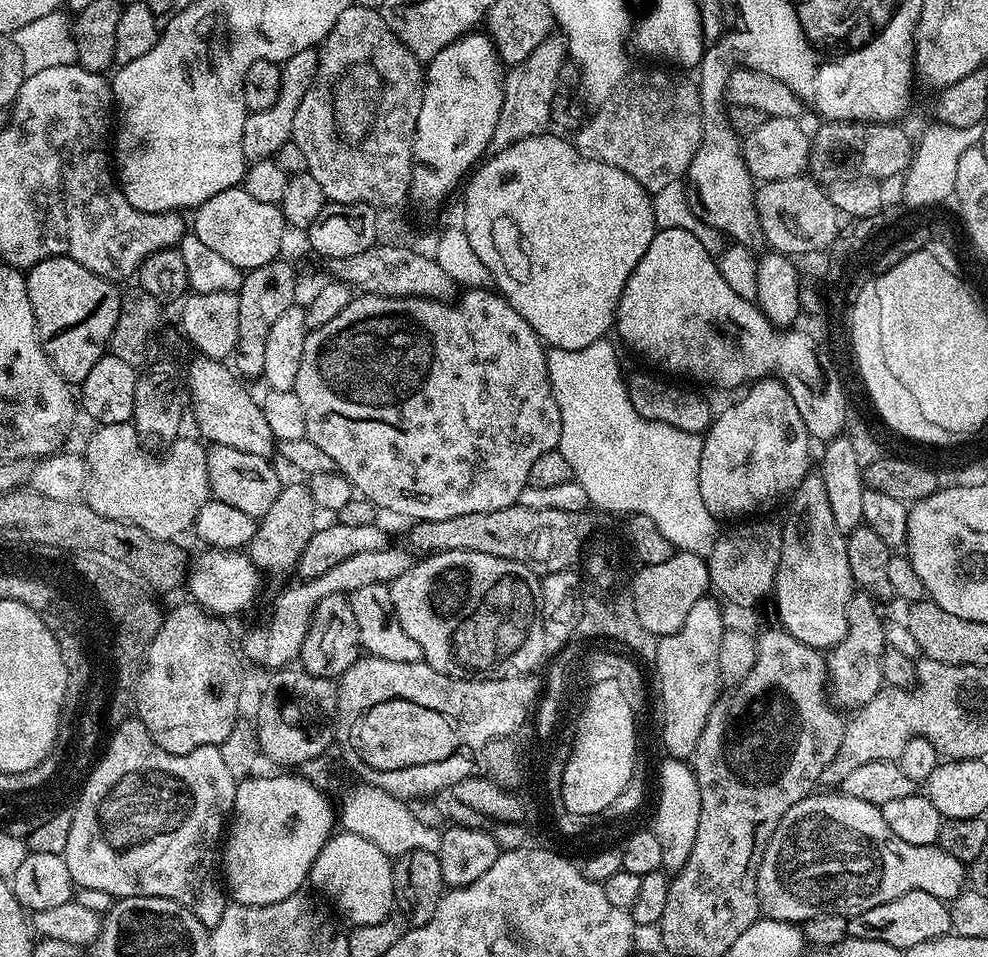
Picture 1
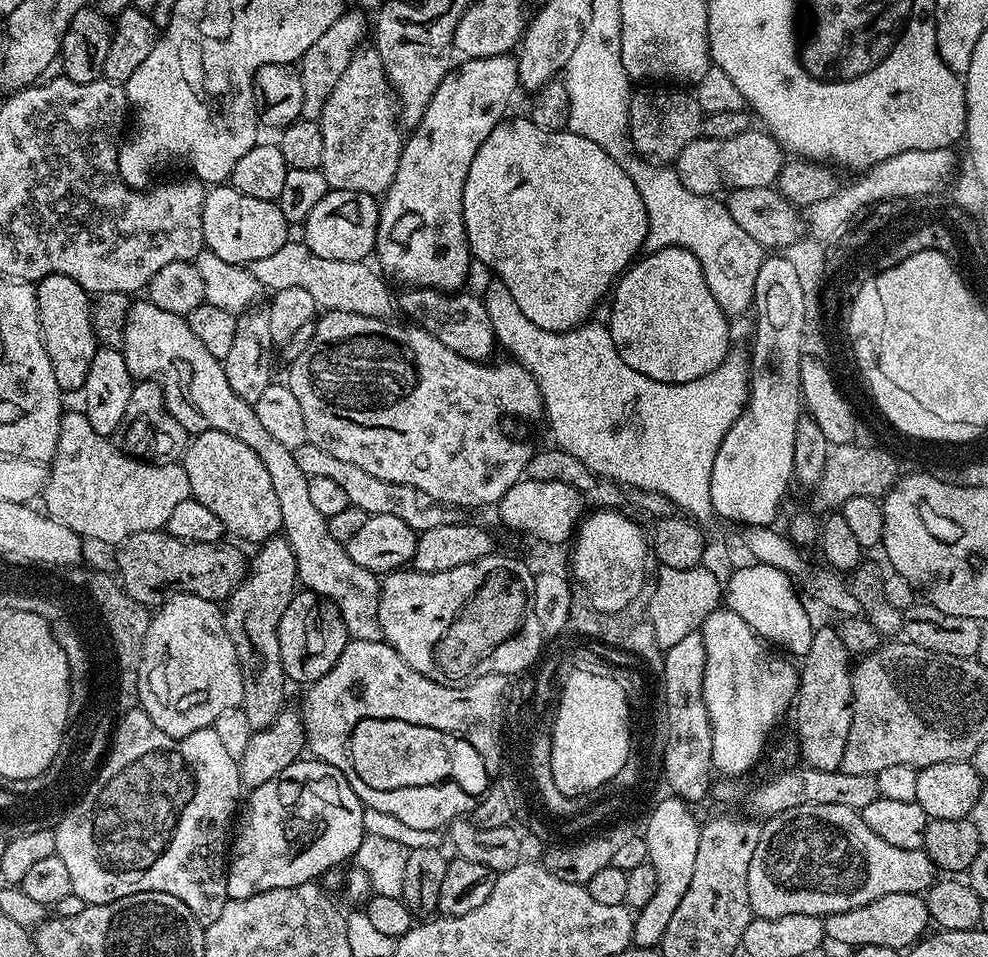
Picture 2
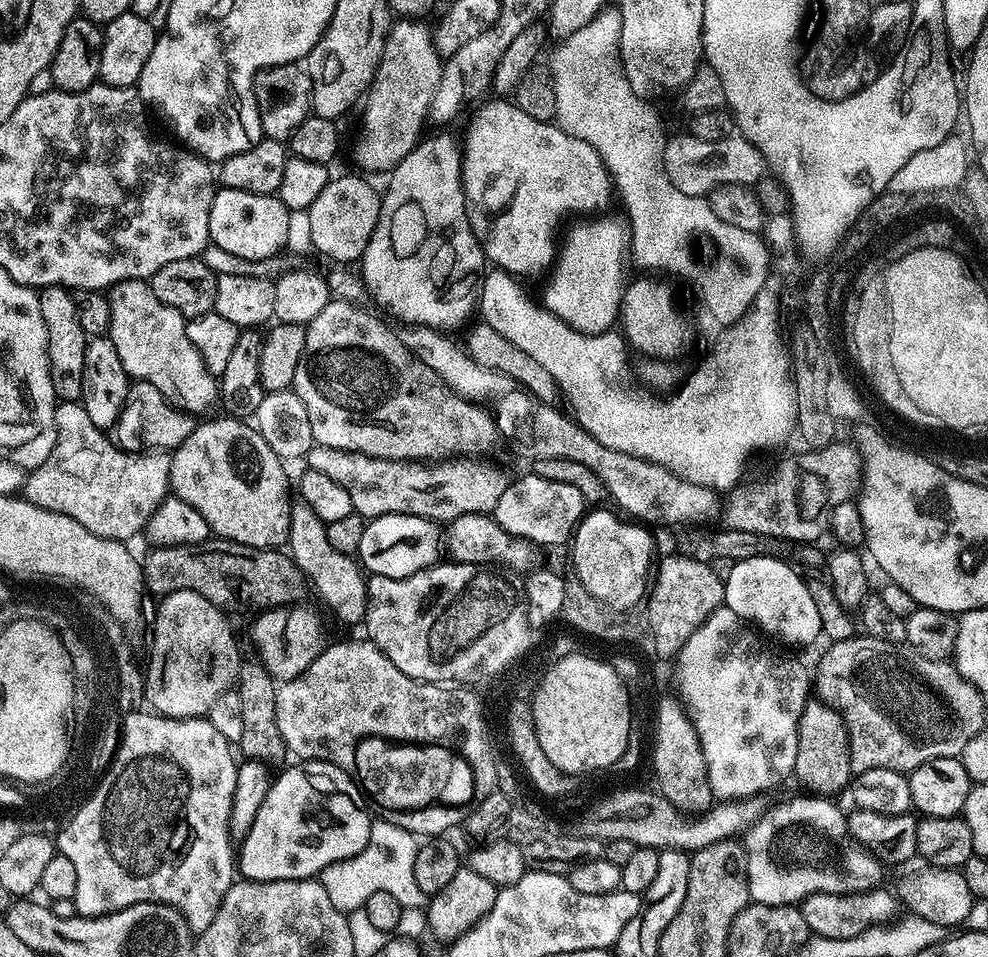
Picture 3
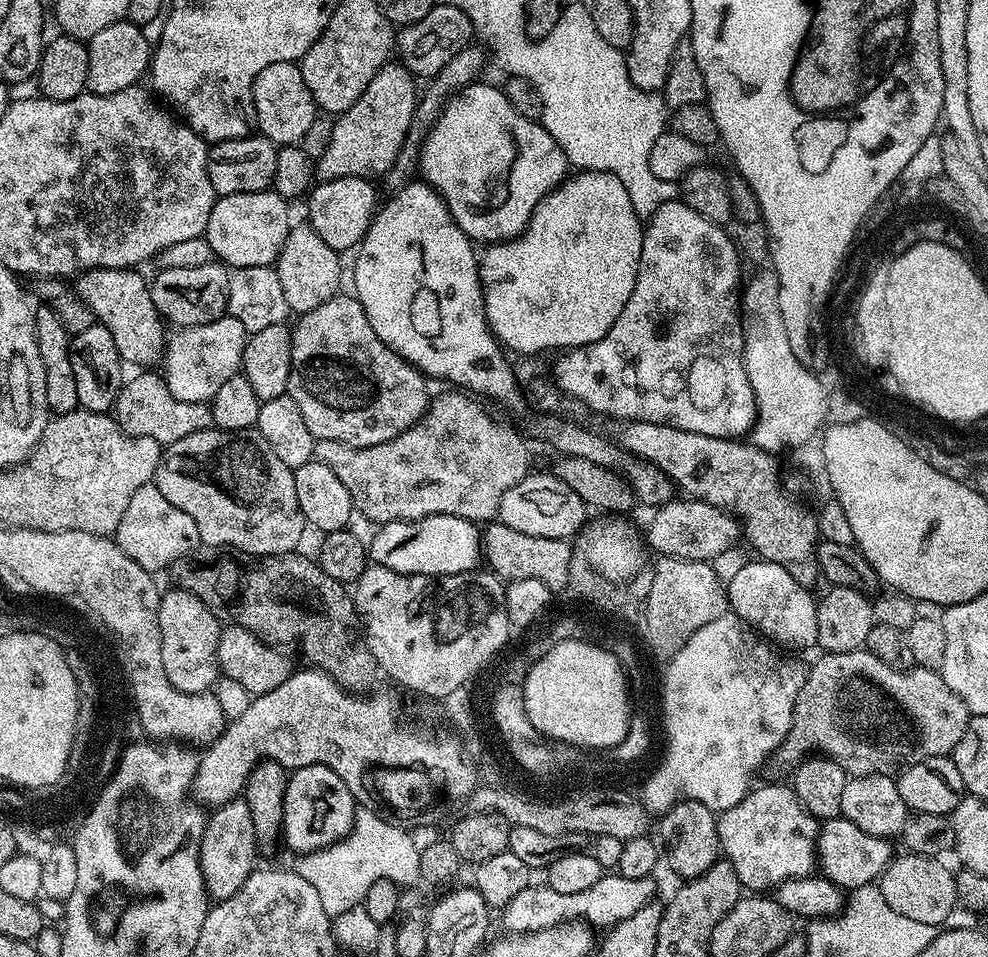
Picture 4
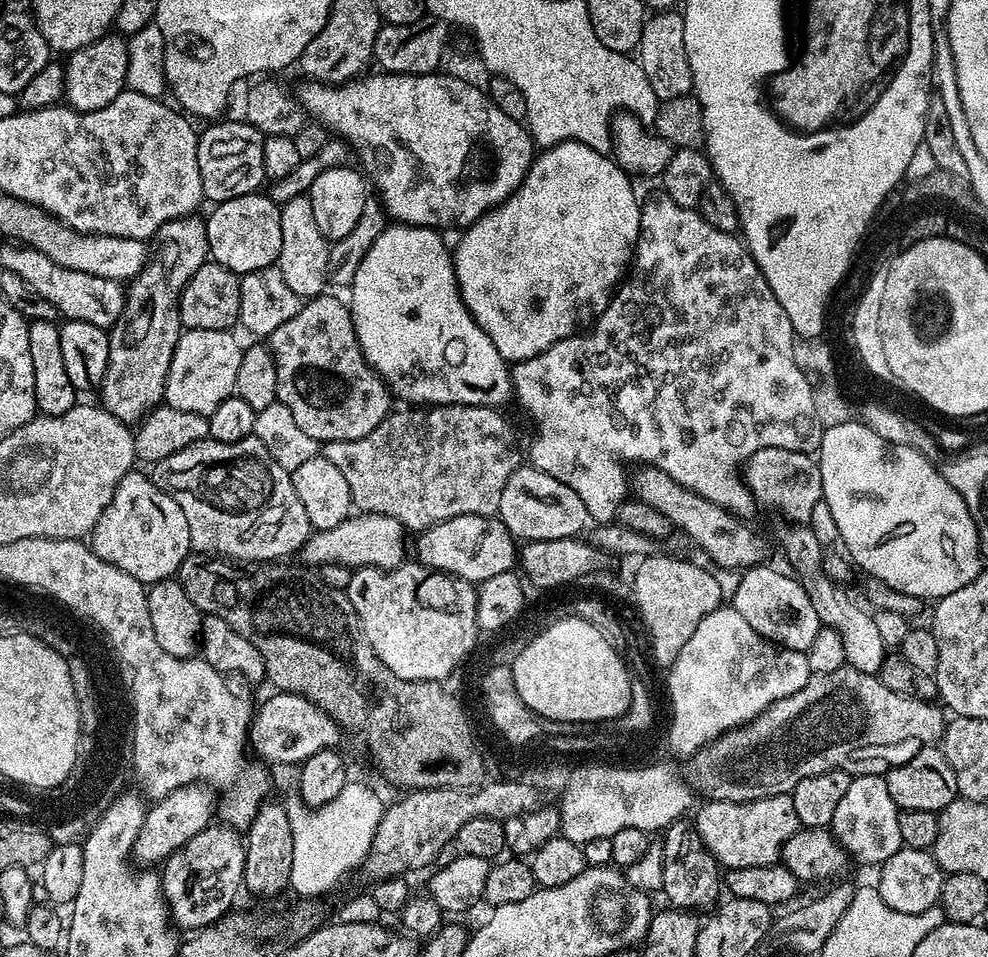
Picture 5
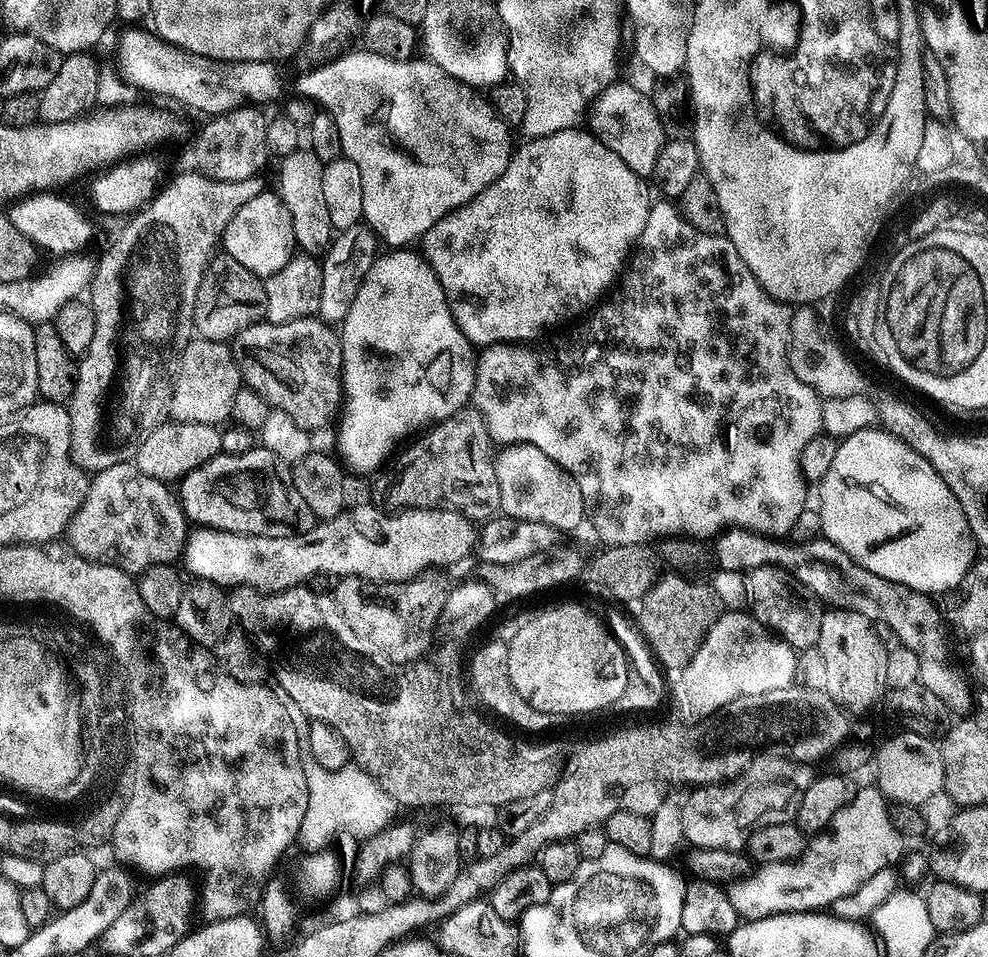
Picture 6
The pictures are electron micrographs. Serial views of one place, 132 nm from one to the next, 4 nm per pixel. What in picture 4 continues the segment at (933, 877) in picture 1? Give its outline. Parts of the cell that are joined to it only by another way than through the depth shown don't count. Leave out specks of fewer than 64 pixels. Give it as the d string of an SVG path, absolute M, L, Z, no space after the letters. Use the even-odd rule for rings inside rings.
M787 783L753 787L738 806L719 813L716 825L723 855L731 861L749 893L764 894L782 882L817 871L816 840L820 837L821 821L804 808Z

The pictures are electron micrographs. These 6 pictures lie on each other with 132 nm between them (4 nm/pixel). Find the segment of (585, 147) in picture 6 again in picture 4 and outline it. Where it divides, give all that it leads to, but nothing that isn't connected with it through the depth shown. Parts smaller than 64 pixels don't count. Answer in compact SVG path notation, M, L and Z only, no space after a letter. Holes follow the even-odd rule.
M580 170L575 174L565 178L553 192L548 193L538 202L530 222L520 235L515 236L513 240L489 243L485 247L488 249L479 257L480 285L484 288L484 315L488 318L488 327L492 329L492 335L505 349L513 348L516 352L540 352L546 348L567 350L581 348L590 342L598 342L604 337L606 330L614 326L618 314L622 314L622 306L626 306L626 301L630 299L630 294L634 290L644 241L645 225L642 223L642 217L634 210L626 186L622 186L622 182L618 182L614 174L587 170Z

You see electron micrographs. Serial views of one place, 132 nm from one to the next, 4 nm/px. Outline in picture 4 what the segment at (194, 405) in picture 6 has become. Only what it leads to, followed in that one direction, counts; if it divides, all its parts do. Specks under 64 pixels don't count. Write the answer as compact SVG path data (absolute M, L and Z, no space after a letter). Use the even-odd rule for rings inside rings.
M219 316L214 322L190 326L173 331L162 357L162 375L168 383L170 394L182 402L210 402L214 394L231 377L241 371L244 363L244 344L250 333L238 318Z

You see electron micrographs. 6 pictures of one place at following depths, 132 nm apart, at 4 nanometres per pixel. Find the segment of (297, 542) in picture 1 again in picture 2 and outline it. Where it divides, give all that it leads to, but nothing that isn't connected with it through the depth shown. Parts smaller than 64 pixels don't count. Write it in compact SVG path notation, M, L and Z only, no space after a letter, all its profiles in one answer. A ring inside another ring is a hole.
M283 535L271 536L257 548L260 549L257 550L256 557L251 557L248 575L222 604L226 634L230 634L230 642L234 642L242 674L240 707L253 731L268 726L286 706L286 677L282 666L282 650L278 646L278 622L282 622L286 606L290 606L290 602L296 597L300 579L294 550Z

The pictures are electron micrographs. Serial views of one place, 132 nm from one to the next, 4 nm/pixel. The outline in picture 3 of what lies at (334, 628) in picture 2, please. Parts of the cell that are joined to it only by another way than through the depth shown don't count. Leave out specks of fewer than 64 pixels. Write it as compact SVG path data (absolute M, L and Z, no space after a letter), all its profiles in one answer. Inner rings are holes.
M305 606L289 608L272 608L259 613L260 616L252 624L252 644L256 647L255 659L277 682L296 680L318 658L318 654L326 647L324 630L319 620Z

